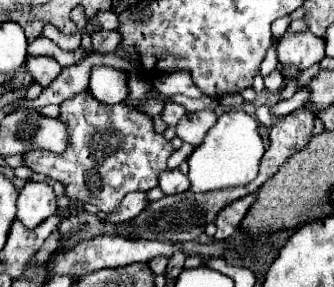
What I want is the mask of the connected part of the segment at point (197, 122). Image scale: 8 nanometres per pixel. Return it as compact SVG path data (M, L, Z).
M212 110L186 112L186 116L182 116L176 126L176 136L192 146L200 146L204 140L204 134L214 126L216 118L218 116Z

